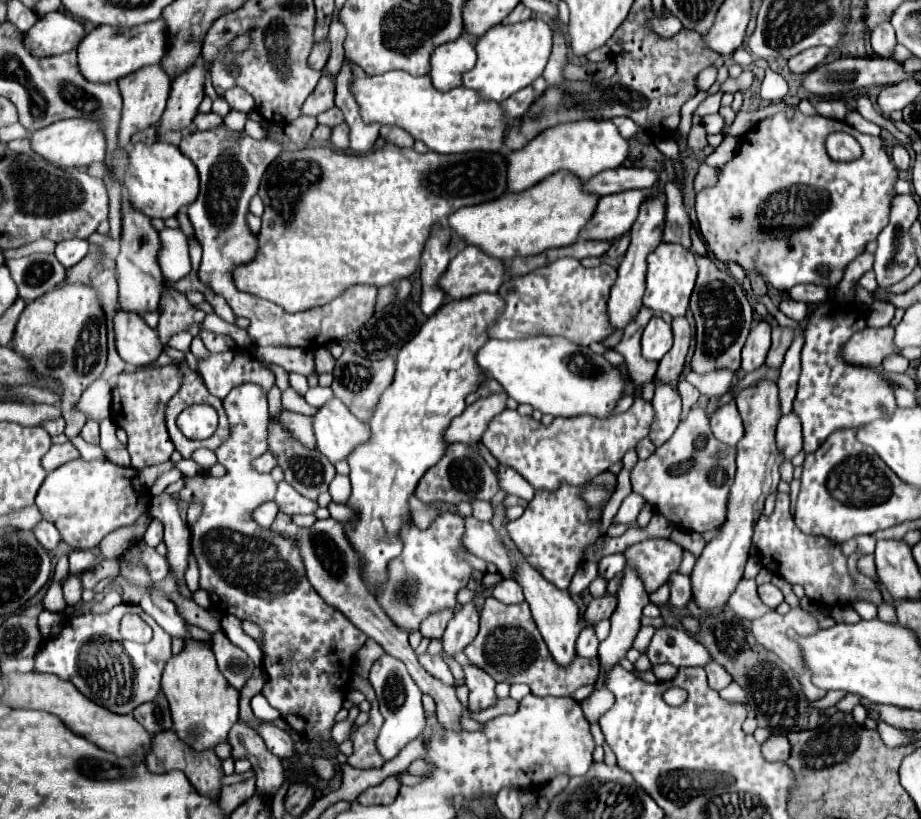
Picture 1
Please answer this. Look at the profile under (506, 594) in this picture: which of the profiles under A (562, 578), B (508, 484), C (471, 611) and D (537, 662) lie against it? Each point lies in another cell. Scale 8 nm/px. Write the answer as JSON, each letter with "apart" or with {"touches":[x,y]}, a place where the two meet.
{"A":"apart","B":"apart","C":"apart","D":{"touches":[502,601]}}

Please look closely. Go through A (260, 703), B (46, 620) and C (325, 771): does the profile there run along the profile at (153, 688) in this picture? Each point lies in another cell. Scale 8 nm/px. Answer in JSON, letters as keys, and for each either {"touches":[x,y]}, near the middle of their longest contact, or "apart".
{"A":"apart","B":{"touches":[58,631]},"C":"apart"}

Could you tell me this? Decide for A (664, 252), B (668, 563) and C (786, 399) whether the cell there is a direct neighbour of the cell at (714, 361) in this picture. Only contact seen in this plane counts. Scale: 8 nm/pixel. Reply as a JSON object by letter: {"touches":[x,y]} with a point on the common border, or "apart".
{"A":{"touches":[696,266]},"B":"apart","C":{"touches":[743,288]}}

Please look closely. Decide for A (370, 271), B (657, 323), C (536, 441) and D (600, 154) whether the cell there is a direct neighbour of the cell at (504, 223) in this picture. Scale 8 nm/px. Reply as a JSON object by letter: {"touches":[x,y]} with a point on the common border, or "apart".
{"A":{"touches":[474,205]},"B":"apart","C":"apart","D":{"touches":[548,177]}}

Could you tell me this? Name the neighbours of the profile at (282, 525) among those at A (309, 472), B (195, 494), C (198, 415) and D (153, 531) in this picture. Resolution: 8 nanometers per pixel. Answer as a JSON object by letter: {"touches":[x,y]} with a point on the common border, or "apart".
{"A":"apart","B":{"touches":[314,587]},"C":"apart","D":"apart"}

